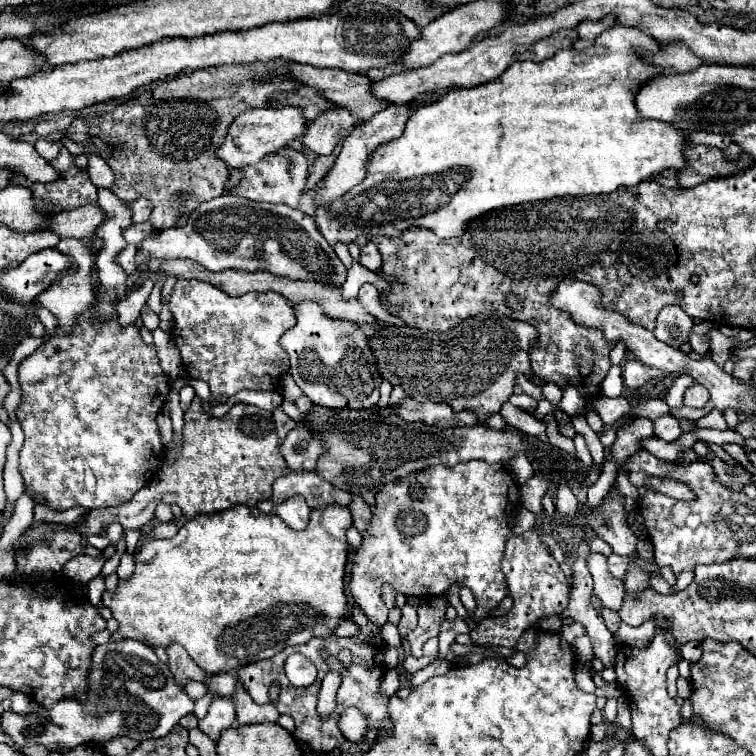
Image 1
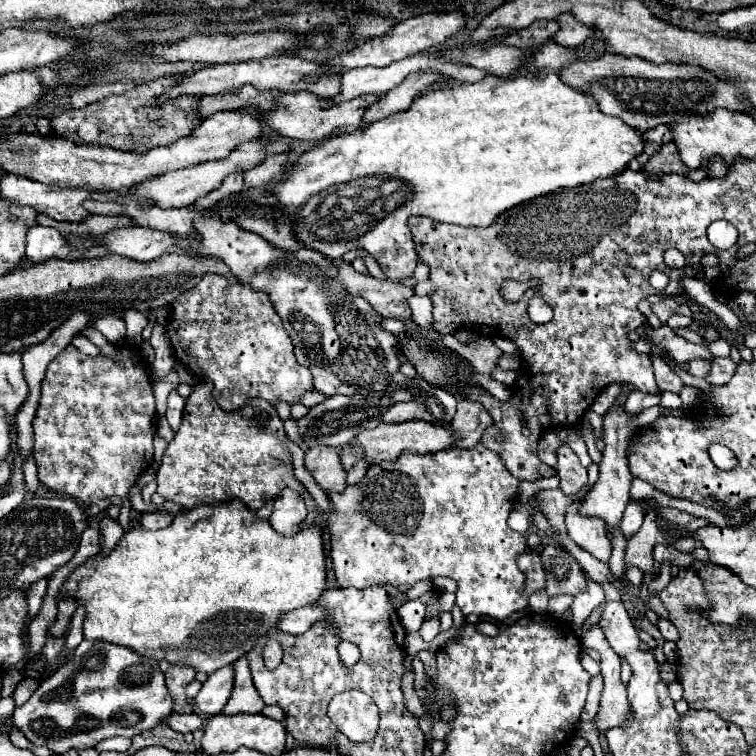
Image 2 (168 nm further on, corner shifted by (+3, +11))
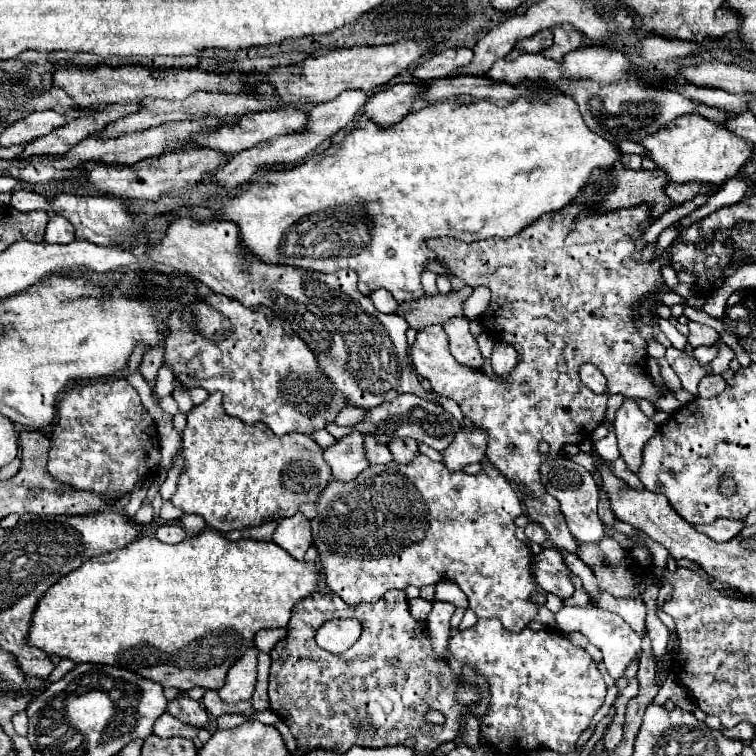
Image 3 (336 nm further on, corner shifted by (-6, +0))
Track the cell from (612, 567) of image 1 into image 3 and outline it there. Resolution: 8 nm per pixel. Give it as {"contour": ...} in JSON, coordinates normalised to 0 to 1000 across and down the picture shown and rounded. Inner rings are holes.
{"contour":[[[950,687],[950,692],[942,694],[918,694],[921,702],[937,708],[939,713],[958,718],[966,716],[968,710],[974,710],[981,702],[981,689],[960,689],[960,687]]]}

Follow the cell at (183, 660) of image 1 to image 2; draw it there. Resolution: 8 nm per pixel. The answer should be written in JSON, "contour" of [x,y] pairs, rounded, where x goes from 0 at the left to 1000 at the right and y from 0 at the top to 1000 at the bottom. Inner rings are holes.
{"contour":[[[226,881],[224,889],[218,892],[218,902],[229,921],[234,942],[255,942],[255,931],[250,931],[245,921],[245,907],[253,899],[258,899],[258,886],[250,881]]]}

